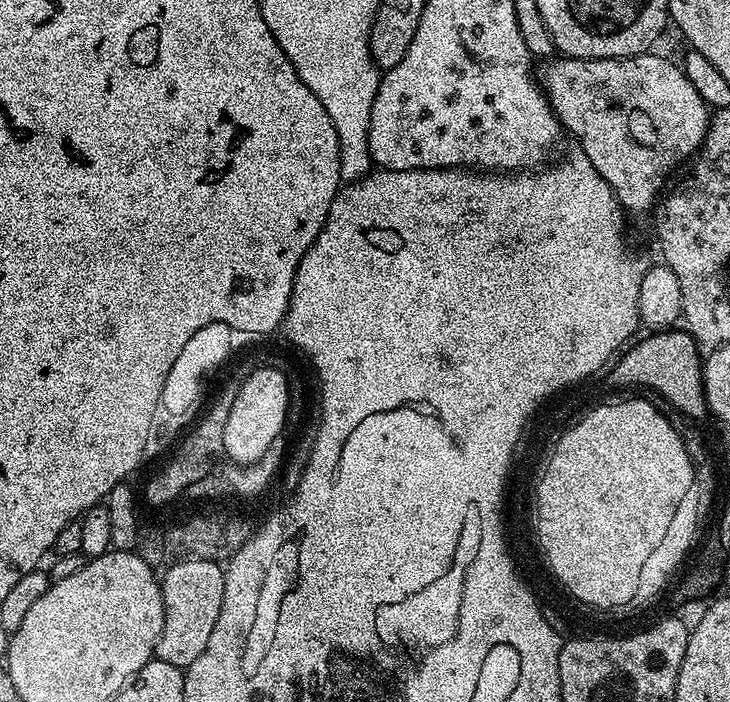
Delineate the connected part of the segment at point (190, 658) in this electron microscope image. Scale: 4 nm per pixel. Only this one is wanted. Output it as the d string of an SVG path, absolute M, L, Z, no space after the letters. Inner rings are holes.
M180 558L163 569L160 593L164 603L162 634L156 643L155 659L170 662L181 670L187 668L206 650L214 622L218 622L218 610L222 610L224 593L224 568L214 560Z

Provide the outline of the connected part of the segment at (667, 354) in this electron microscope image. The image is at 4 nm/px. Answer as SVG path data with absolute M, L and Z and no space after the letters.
M656 330L645 340L637 339L611 365L611 368L613 367L612 380L616 384L641 384L642 387L657 392L666 403L673 404L671 407L675 411L700 422L703 421L703 416L709 415L708 402L704 399L702 352L691 332L687 330L676 331Z

